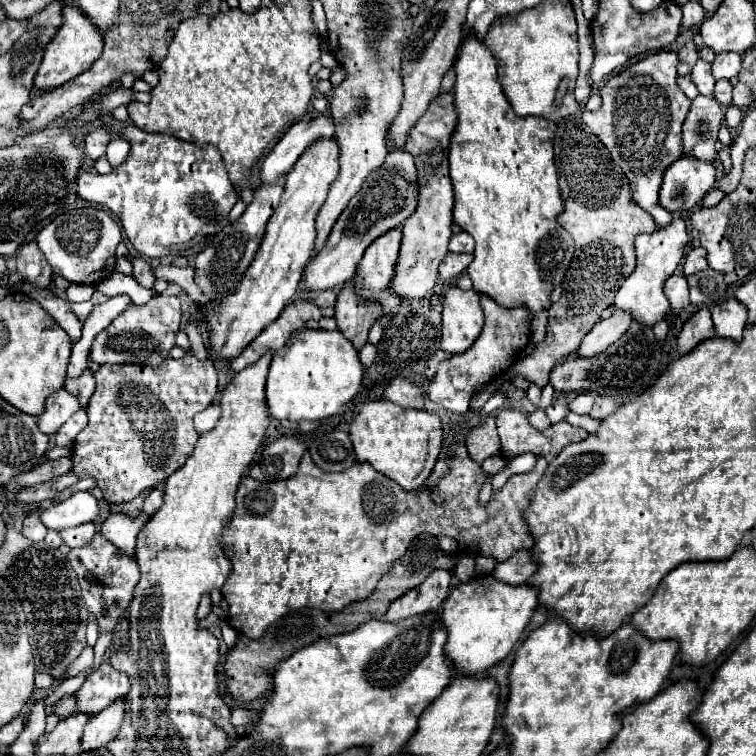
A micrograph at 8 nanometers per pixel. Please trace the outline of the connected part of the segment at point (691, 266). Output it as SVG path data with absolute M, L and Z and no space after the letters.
M696 247L696 249L688 251L684 265L682 265L682 271L684 271L684 275L696 275L696 273L704 271L706 267L708 267L706 251L704 251L704 247Z

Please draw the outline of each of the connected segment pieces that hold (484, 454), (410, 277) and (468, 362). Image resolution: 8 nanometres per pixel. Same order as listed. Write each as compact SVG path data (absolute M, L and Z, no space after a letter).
M490 415L486 421L474 425L466 435L466 447L474 461L484 461L500 449L500 439L496 433L496 417Z
M438 93L436 99L428 105L426 113L418 119L418 123L408 131L406 149L414 155L420 179L420 203L416 213L404 223L402 229L402 247L400 259L396 265L396 281L392 281L392 289L408 303L424 297L438 281L438 265L448 255L448 241L452 237L452 183L448 175L448 151L452 131L456 129L456 109L454 95Z
M480 295L480 301L482 301L484 315L486 315L480 337L468 351L464 351L460 355L452 355L450 359L442 361L428 387L430 401L440 403L446 411L452 411L458 415L466 413L470 409L472 395L478 389L482 389L484 385L492 383L498 375L504 375L518 361L522 349L530 343L528 309L504 309L498 303L494 303L490 297L484 297L484 295Z

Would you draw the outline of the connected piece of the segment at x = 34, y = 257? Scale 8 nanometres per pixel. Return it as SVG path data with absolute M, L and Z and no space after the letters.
M36 241L26 243L16 259L18 259L18 273L22 275L22 279L30 281L36 287L50 287L52 269L48 267L48 261L44 259L44 253L38 249Z

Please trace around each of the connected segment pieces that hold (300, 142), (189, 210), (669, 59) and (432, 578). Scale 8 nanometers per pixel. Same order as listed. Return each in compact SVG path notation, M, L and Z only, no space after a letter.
M320 115L310 121L298 121L294 123L282 139L276 143L276 147L270 151L270 155L262 163L260 171L260 183L272 183L282 175L288 175L288 171L294 167L298 157L318 143L320 139L332 139L336 133L336 123L332 117Z
M126 125L126 127L128 129L122 133L122 137L130 141L130 153L126 161L118 169L110 171L108 175L80 171L78 197L100 203L106 209L110 209L114 215L118 215L132 245L140 253L154 259L176 255L178 251L188 249L194 241L200 243L202 239L216 237L226 225L230 225L228 215L234 203L238 201L238 195L226 175L224 161L214 147L196 147L192 143L182 143L180 139L174 139L170 135L146 133L134 125Z
M674 51L650 53L626 71L608 79L600 89L602 107L596 113L584 111L582 121L608 147L616 165L626 173L634 201L646 209L658 227L672 223L672 213L664 211L656 199L666 167L680 159L682 121L690 111L690 101L676 85L678 55Z
M446 569L432 571L420 587L408 591L408 595L402 595L400 599L396 599L390 605L390 609L386 611L384 619L400 621L400 619L408 619L408 617L414 617L414 615L420 615L426 611L434 611L448 597L450 581L452 581L450 571L446 571Z

